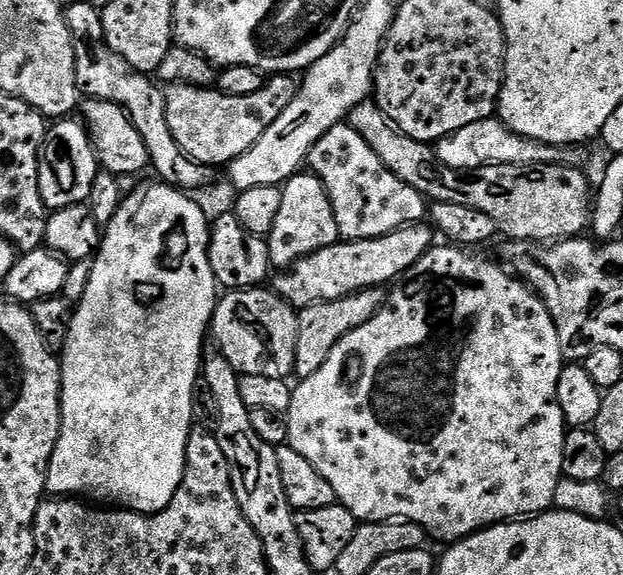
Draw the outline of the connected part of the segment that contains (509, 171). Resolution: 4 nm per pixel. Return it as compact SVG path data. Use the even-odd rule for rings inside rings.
M373 100L361 102L359 106L350 113L348 125L356 132L360 132L361 138L368 144L368 148L372 148L372 152L376 152L376 156L380 156L380 160L384 160L384 168L388 168L388 172L392 172L396 176L400 176L400 180L404 180L404 184L408 184L412 188L416 188L416 192L420 192L423 198L431 203L447 202L448 204L464 204L467 208L476 208L479 212L484 212L490 219L496 220L496 228L501 237L506 237L506 240L515 242L536 242L539 244L553 244L556 242L566 242L570 238L576 238L587 233L588 227L592 222L592 182L581 174L581 169L573 166L564 166L555 164L552 166L485 166L484 168L476 168L475 170L457 170L456 168L448 168L448 164L444 164L438 158L437 149L431 143L417 142L412 140L412 136L402 134L387 122L386 117L382 114L382 109L378 107L378 103Z

